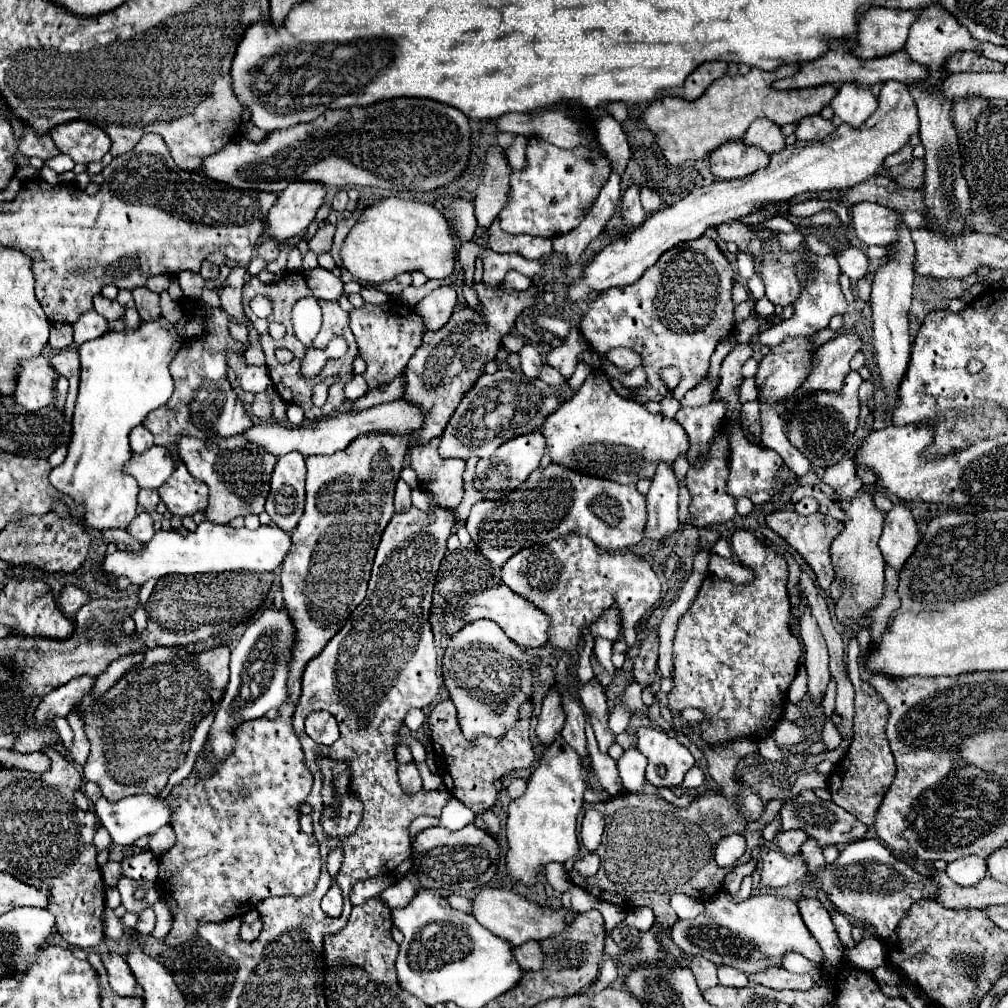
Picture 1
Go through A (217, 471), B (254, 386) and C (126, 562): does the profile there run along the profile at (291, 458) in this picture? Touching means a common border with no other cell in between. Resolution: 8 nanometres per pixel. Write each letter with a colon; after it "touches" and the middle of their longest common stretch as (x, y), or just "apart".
A: touches (269, 483)
B: apart
C: touches (281, 528)

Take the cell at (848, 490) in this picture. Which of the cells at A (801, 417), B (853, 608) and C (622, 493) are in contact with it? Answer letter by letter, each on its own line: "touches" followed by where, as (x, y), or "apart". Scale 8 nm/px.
A: touches (838, 461)
B: touches (852, 497)
C: apart

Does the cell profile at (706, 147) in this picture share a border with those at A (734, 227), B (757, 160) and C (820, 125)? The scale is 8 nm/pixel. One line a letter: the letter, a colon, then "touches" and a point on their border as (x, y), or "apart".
A: apart
B: touches (723, 143)
C: touches (808, 116)

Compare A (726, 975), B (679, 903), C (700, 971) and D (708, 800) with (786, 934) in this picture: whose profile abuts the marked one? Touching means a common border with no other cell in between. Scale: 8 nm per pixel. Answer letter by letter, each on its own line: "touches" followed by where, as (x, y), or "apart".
A: touches (734, 967)
B: touches (695, 916)
C: touches (705, 959)
D: touches (713, 895)

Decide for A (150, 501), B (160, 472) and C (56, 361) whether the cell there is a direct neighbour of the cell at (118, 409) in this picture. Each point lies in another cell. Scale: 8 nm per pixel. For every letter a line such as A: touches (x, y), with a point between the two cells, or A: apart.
A: touches (136, 499)
B: touches (130, 473)
C: touches (78, 383)

